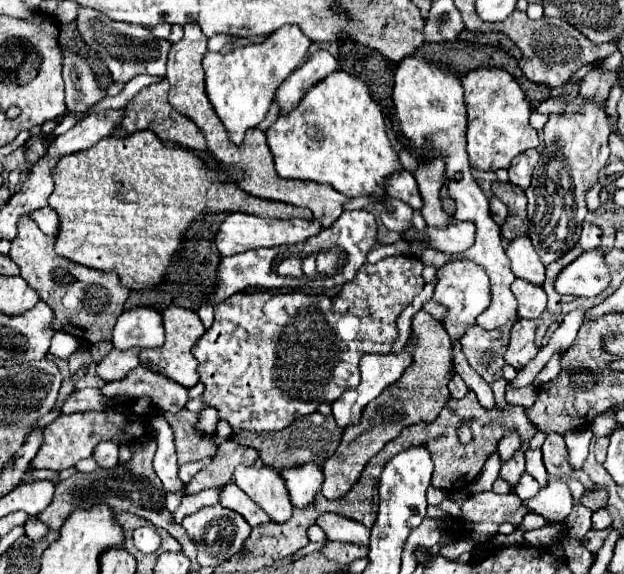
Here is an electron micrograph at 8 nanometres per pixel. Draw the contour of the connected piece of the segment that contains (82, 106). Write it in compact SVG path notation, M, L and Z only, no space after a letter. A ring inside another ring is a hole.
M62 50L64 82L66 82L66 106L70 112L86 112L92 104L104 98L104 90L94 80L88 62L74 52Z

